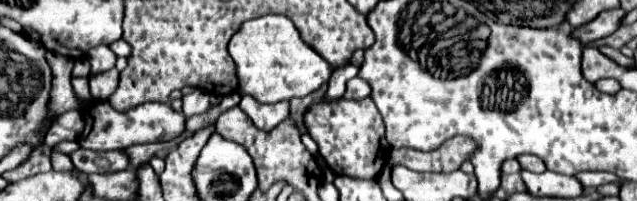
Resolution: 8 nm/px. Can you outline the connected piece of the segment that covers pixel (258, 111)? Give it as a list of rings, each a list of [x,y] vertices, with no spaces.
[[[246,95],[242,97],[238,107],[252,119],[252,123],[258,129],[264,129],[264,131],[274,129],[280,121],[288,117],[288,111],[290,111],[288,101],[274,103],[274,105],[258,105],[258,101],[252,101],[252,97],[246,97]]]

